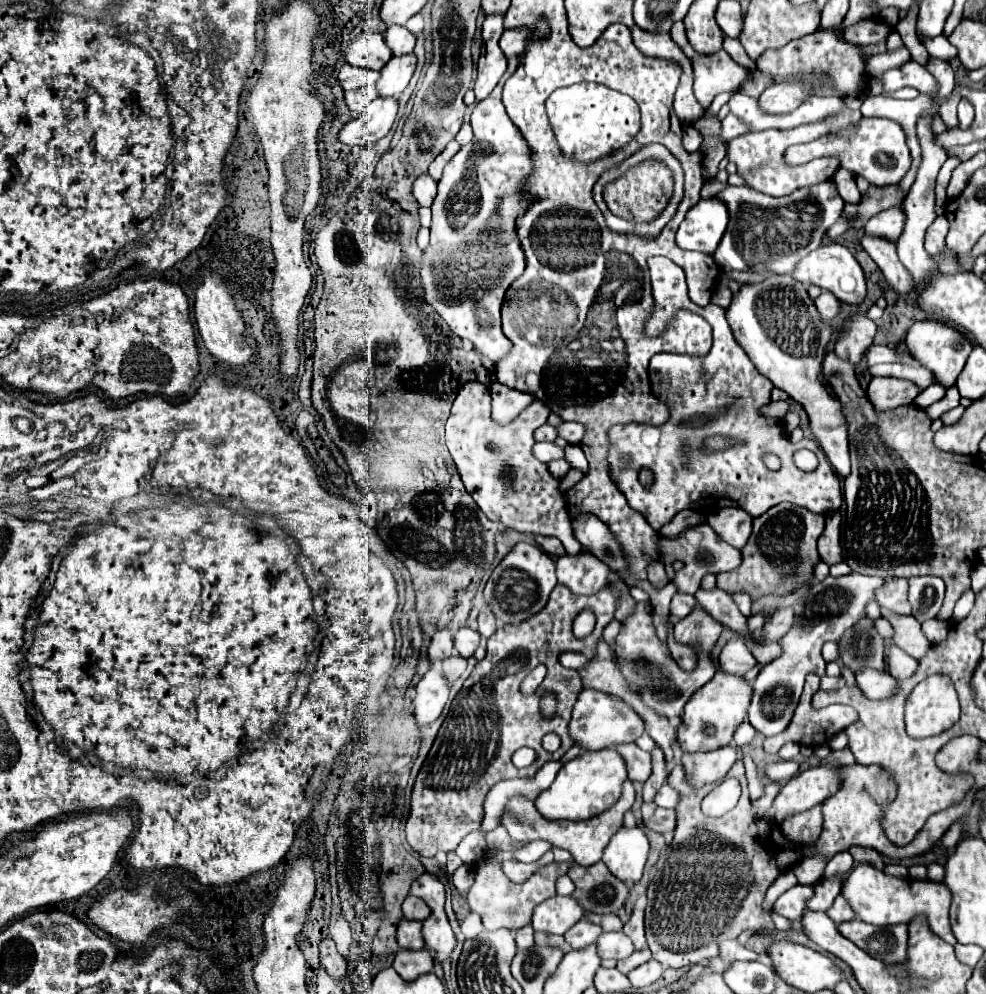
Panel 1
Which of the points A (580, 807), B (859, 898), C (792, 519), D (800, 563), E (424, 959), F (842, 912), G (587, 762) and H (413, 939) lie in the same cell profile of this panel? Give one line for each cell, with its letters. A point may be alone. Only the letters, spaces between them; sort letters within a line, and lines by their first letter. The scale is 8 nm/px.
A G
B
C D
E
F
H

